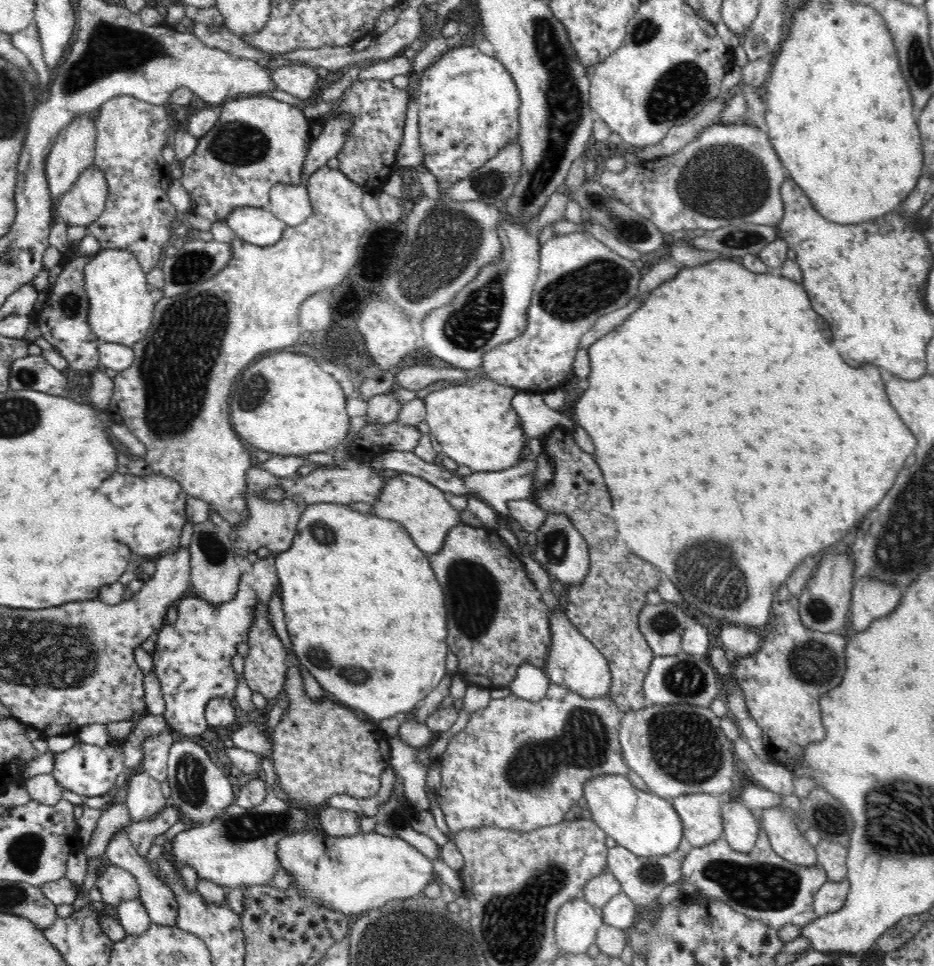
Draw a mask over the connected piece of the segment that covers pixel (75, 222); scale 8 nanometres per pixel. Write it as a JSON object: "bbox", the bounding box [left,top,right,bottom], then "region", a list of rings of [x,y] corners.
{"bbox":[54,164,108,226],"region":[[[95,164],[84,170],[72,188],[54,204],[54,215],[69,226],[90,226],[104,212],[108,187],[104,173]]]}

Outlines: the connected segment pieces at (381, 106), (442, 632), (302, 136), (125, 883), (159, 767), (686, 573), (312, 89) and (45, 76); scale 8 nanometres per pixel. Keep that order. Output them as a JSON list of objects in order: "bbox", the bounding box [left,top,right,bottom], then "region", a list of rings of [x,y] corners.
[{"bbox":[330,78,409,191],"region":[[[364,78],[363,81],[356,79],[349,89],[341,96],[341,99],[336,100],[341,102],[339,107],[335,111],[330,112],[330,116],[336,115],[350,115],[352,117],[351,130],[344,138],[344,146],[342,150],[336,154],[339,164],[339,168],[342,173],[346,174],[346,177],[351,181],[358,183],[366,191],[378,191],[381,190],[386,184],[386,181],[394,173],[396,167],[396,152],[402,142],[402,135],[404,132],[404,122],[406,122],[406,110],[409,100],[409,89],[406,91],[402,89],[396,89],[391,80],[376,80],[375,78]]]},{"bbox":[274,503,449,723],"region":[[[332,503],[308,505],[298,522],[294,542],[288,550],[275,556],[274,563],[276,563],[286,629],[290,635],[293,654],[298,662],[316,677],[322,688],[328,690],[338,702],[346,704],[349,708],[362,710],[372,723],[382,722],[390,717],[401,720],[416,710],[418,702],[424,700],[448,673],[446,671],[446,654],[449,650],[448,629],[446,629],[448,611],[444,600],[445,594],[432,570],[428,556],[416,546],[410,533],[400,523],[380,518],[372,512],[362,514],[351,509],[349,505]]]},{"bbox":[180,97,312,223],"region":[[[241,97],[240,99],[232,99],[231,101],[223,103],[218,122],[214,124],[213,128],[204,137],[199,138],[196,150],[182,161],[183,173],[180,180],[185,191],[190,195],[193,213],[198,214],[198,216],[203,216],[214,223],[226,221],[228,214],[230,214],[232,210],[244,208],[244,206],[255,206],[256,208],[266,208],[270,210],[269,192],[274,184],[298,184],[298,182],[302,180],[304,156],[306,156],[308,142],[310,142],[310,138],[312,137],[308,123],[309,121],[306,119],[304,113],[302,113],[302,109],[271,97]]]},{"bbox":[96,864,141,905],"region":[[[110,864],[96,880],[96,887],[106,904],[117,905],[120,901],[132,900],[141,894],[138,882],[130,872]]]},{"bbox":[138,728,174,782],"region":[[[168,728],[143,744],[143,761],[138,770],[148,773],[152,778],[164,782],[168,778],[168,752],[174,742]]]},{"bbox":[572,255,916,630],"region":[[[720,255],[720,258],[710,260],[706,264],[700,264],[700,266],[694,266],[694,268],[682,266],[672,280],[666,280],[664,284],[660,284],[658,288],[654,288],[654,290],[646,294],[642,304],[644,304],[644,308],[634,312],[624,324],[616,326],[613,332],[604,335],[603,338],[600,338],[597,342],[586,348],[589,352],[592,371],[589,377],[586,378],[589,382],[587,390],[582,392],[579,400],[576,401],[576,405],[573,407],[572,422],[575,422],[575,426],[584,428],[590,439],[594,441],[594,446],[596,446],[594,448],[594,456],[598,456],[596,462],[598,462],[602,474],[604,474],[604,480],[606,480],[604,484],[608,484],[608,490],[610,490],[612,500],[614,500],[614,508],[612,508],[612,512],[609,511],[609,514],[614,519],[614,522],[616,522],[616,526],[618,526],[621,542],[626,544],[626,547],[630,548],[641,560],[648,561],[649,564],[660,569],[662,575],[672,581],[679,589],[685,602],[693,604],[702,612],[716,618],[716,620],[726,620],[730,624],[761,630],[768,625],[770,618],[772,618],[772,598],[774,598],[776,590],[786,585],[786,580],[794,572],[794,568],[798,564],[802,564],[804,558],[820,556],[826,550],[830,550],[846,534],[854,532],[860,526],[862,518],[882,502],[882,496],[892,488],[898,472],[904,468],[906,458],[914,454],[916,437],[890,403],[886,387],[884,387],[883,371],[872,365],[866,365],[866,368],[850,368],[850,366],[846,366],[842,362],[840,354],[832,348],[833,340],[829,324],[812,308],[806,289],[802,284],[798,284],[778,272],[771,271],[756,274],[744,268],[738,260],[725,258]]]},{"bbox":[272,65,319,100],"region":[[[285,65],[272,72],[276,88],[302,100],[311,100],[319,88],[319,71],[307,65]]]},{"bbox":[11,21,50,98],"region":[[[35,21],[30,22],[28,28],[18,30],[16,34],[12,34],[11,41],[20,52],[30,59],[37,72],[39,85],[42,86],[42,98],[44,98],[48,90],[47,84],[50,82],[50,69],[48,69],[48,65],[42,57],[44,51],[42,51],[42,45],[40,45],[40,35]]]}]

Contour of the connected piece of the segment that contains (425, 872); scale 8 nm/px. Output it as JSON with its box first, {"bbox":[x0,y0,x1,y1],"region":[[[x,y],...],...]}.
{"bbox":[277,819,438,914],"region":[[[316,819],[302,833],[283,833],[277,847],[280,867],[293,877],[291,887],[301,896],[344,914],[360,914],[391,900],[424,894],[428,884],[438,881],[432,860],[408,842],[382,836],[368,826],[352,837],[332,837],[318,828]]]}

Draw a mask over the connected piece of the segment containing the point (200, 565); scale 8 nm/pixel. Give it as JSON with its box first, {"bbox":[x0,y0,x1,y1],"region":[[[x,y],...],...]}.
{"bbox":[188,519,241,604],"region":[[[210,519],[192,525],[194,533],[188,549],[190,549],[190,581],[195,596],[211,604],[224,604],[234,600],[241,573],[236,565],[236,551],[231,548],[231,526],[226,521],[218,526]]]}

